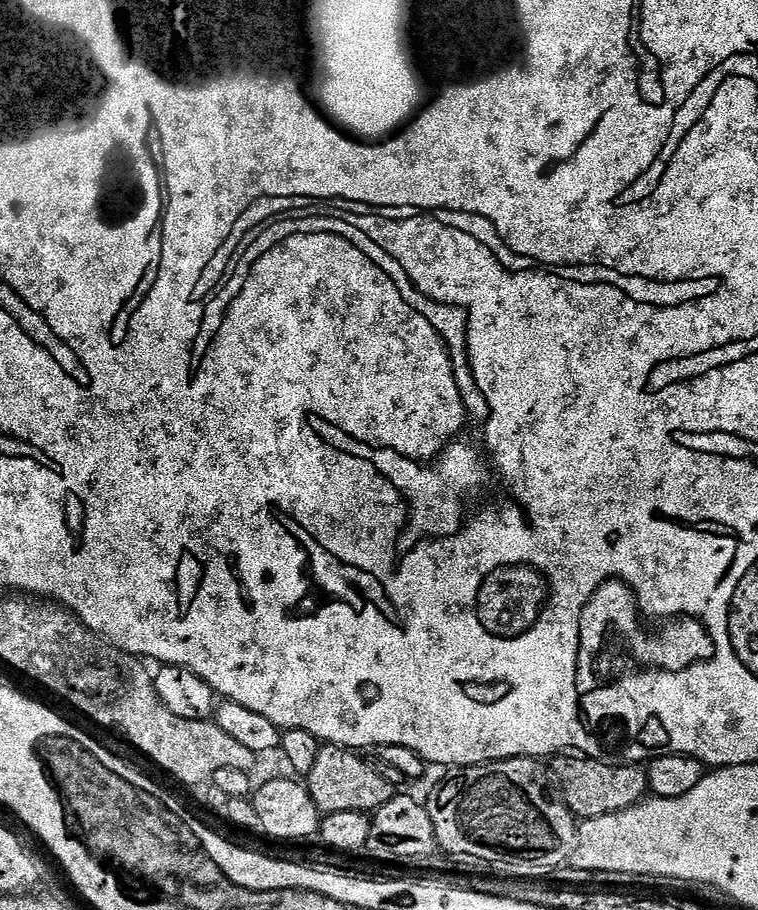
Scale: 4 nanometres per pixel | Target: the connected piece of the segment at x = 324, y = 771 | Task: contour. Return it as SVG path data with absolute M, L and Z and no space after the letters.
M339 746L321 747L314 770L306 773L308 792L319 806L321 813L354 810L355 812L375 813L394 794L394 787L376 769L375 763L363 760L359 751Z

